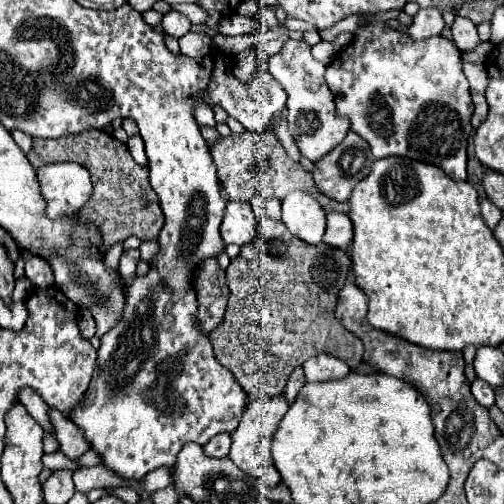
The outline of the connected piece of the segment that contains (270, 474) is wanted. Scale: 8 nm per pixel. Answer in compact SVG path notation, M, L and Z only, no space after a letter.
M283 394L279 396L265 396L253 402L247 402L245 410L243 410L243 418L237 426L237 430L231 434L231 452L229 458L247 474L251 474L253 478L257 478L259 482L265 482L265 486L275 486L279 478L279 472L273 466L273 458L271 458L271 438L273 432L277 430L281 418L285 416L285 412L289 410L287 400L283 398Z

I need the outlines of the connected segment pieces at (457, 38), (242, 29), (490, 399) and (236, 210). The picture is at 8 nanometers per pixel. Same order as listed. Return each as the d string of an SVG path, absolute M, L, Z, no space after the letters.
M455 16L455 22L451 24L451 34L453 34L453 42L457 44L459 50L469 50L479 44L477 26L469 18Z
M231 14L229 18L221 20L217 26L217 32L223 36L239 36L239 34L251 34L257 30L257 20L249 16Z
M479 378L471 384L471 394L485 408L491 408L495 404L495 392L493 392L493 388L487 382L479 380Z
M227 202L225 208L225 220L221 224L221 236L225 244L237 244L243 246L255 238L257 220L253 216L253 210L247 202Z

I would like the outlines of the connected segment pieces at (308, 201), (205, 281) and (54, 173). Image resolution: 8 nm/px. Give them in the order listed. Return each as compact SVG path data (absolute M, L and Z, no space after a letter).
M291 192L283 200L283 224L287 230L309 244L319 244L325 234L325 212L319 202L305 192Z
M205 260L195 278L195 290L199 298L199 324L203 332L211 332L223 320L229 300L229 288L225 272L217 260Z
M73 162L49 164L37 170L41 196L47 200L45 214L51 220L73 218L91 196L91 178L83 166Z

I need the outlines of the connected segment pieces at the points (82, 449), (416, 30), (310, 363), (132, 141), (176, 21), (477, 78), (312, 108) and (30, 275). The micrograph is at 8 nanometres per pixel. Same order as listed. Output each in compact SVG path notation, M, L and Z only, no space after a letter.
M49 410L49 416L51 416L51 422L53 422L53 426L55 426L55 430L57 430L57 440L59 440L59 444L61 444L61 452L67 456L67 458L71 458L71 460L75 460L75 458L79 458L81 454L85 454L87 450L89 450L89 442L85 440L85 436L83 436L83 432L73 424L73 422L69 422L69 420L65 420L57 410Z
M431 6L431 8L419 10L415 14L415 18L413 18L413 24L409 28L399 26L397 30L403 32L403 34L407 34L413 40L427 40L431 36L439 36L441 30L443 30L443 26L445 26L445 22L441 18L441 12Z
M319 354L317 358L305 360L303 370L305 370L307 382L337 380L337 378L345 378L349 374L349 366L343 360L331 358L327 354Z
M139 134L129 138L127 148L129 148L129 152L131 152L131 156L135 158L135 162L137 162L137 164L147 166L147 158L145 158L145 150L143 150L143 140L141 140L141 136L139 136Z
M171 10L171 12L167 12L167 14L163 16L161 26L163 26L163 32L165 32L167 36L173 36L173 38L177 38L177 40L191 30L189 18L187 18L185 14L181 14L181 12L175 12L175 10Z
M463 60L463 72L467 74L471 92L485 92L489 76L487 76L487 70L483 64L469 64Z
M287 40L283 48L269 56L267 68L271 76L283 86L287 92L287 110L289 110L289 132L295 138L297 146L309 146L309 160L315 162L321 158L327 150L333 150L349 132L351 122L347 118L341 118L335 112L333 94L329 92L325 84L325 64L313 60L311 48L299 40Z
M33 256L33 258L29 258L25 262L25 276L39 290L43 290L43 288L53 284L53 272L51 272L51 268L41 258L37 258L37 256Z

